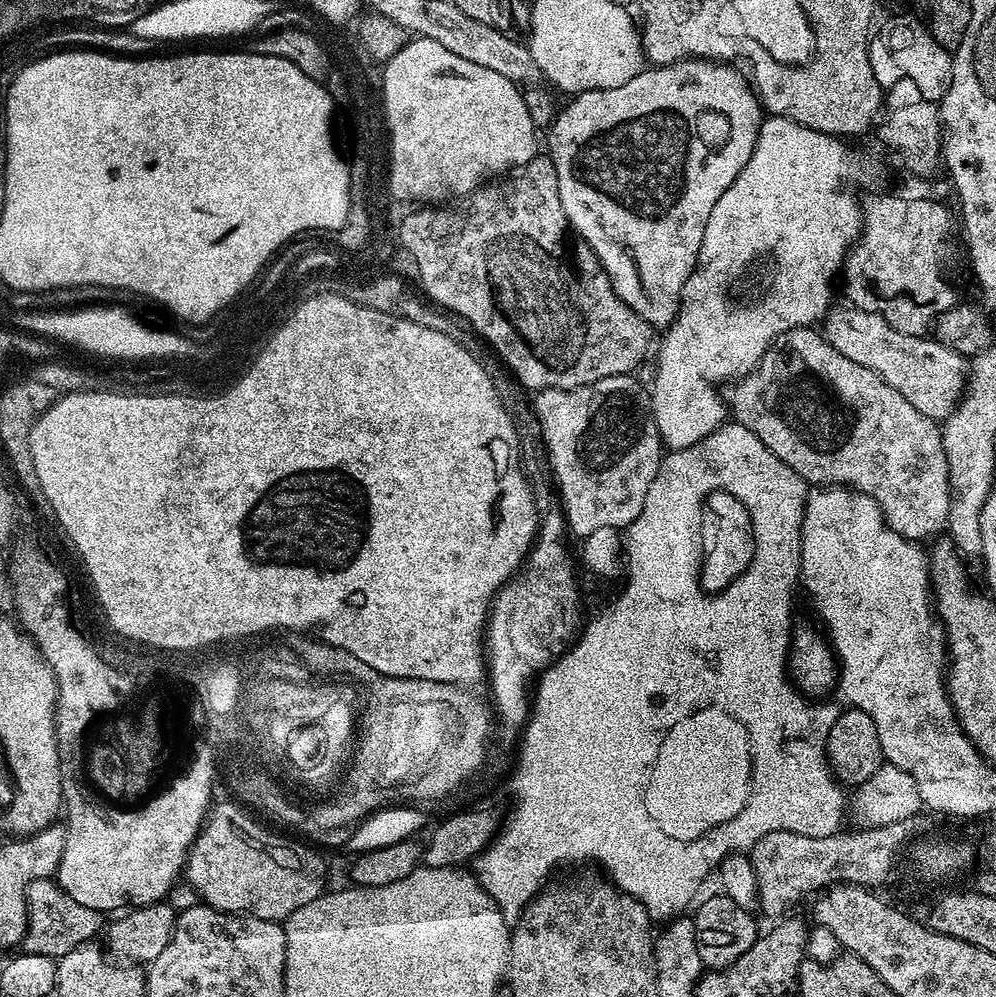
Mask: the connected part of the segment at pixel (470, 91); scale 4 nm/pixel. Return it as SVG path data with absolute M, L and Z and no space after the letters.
M416 36L409 39L402 50L394 58L390 58L382 68L388 80L388 117L390 117L390 134L396 135L396 176L390 177L390 190L398 193L398 198L410 198L412 196L432 196L437 194L443 198L465 196L468 192L480 187L481 184L491 181L493 178L503 177L513 170L522 167L538 155L536 148L536 136L538 130L534 122L530 122L530 114L526 110L523 91L517 83L510 78L504 78L493 70L486 70L477 63L466 61L465 58L452 54L439 42L434 42L428 37Z

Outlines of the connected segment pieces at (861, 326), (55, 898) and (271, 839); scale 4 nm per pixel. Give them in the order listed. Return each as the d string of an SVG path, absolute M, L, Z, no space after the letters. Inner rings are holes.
M833 307L822 321L822 335L830 342L830 346L834 346L838 354L850 358L850 362L858 362L858 366L866 366L866 370L874 370L874 374L878 374L878 378L882 378L886 386L898 390L898 394L902 394L902 398L906 398L906 402L910 402L910 406L914 406L914 410L918 410L918 414L922 414L927 420L947 420L960 402L962 385L966 380L965 357L959 356L945 344L940 344L935 338L929 338L927 335L902 334L894 330L894 326L890 326L890 322L886 322L878 314L863 312L861 308L843 307Z
M55 879L35 880L28 887L28 929L22 948L26 952L59 958L74 950L74 946L95 941L105 924L101 913L74 902L74 898L70 898L70 894L66 894Z
M218 804L209 811L200 835L188 850L186 880L203 903L209 908L217 908L219 912L283 922L290 914L294 914L294 910L298 910L298 906L306 906L306 902L314 902L314 898L324 895L328 868L314 849L296 840L287 840L284 836L267 832L236 804Z

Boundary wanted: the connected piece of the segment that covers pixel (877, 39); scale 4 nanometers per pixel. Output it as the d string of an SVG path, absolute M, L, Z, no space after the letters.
M900 12L897 16L886 17L878 28L879 24L868 42L870 70L874 70L874 78L881 82L909 80L922 90L922 98L940 101L952 85L953 53L938 46L931 27L912 12Z

